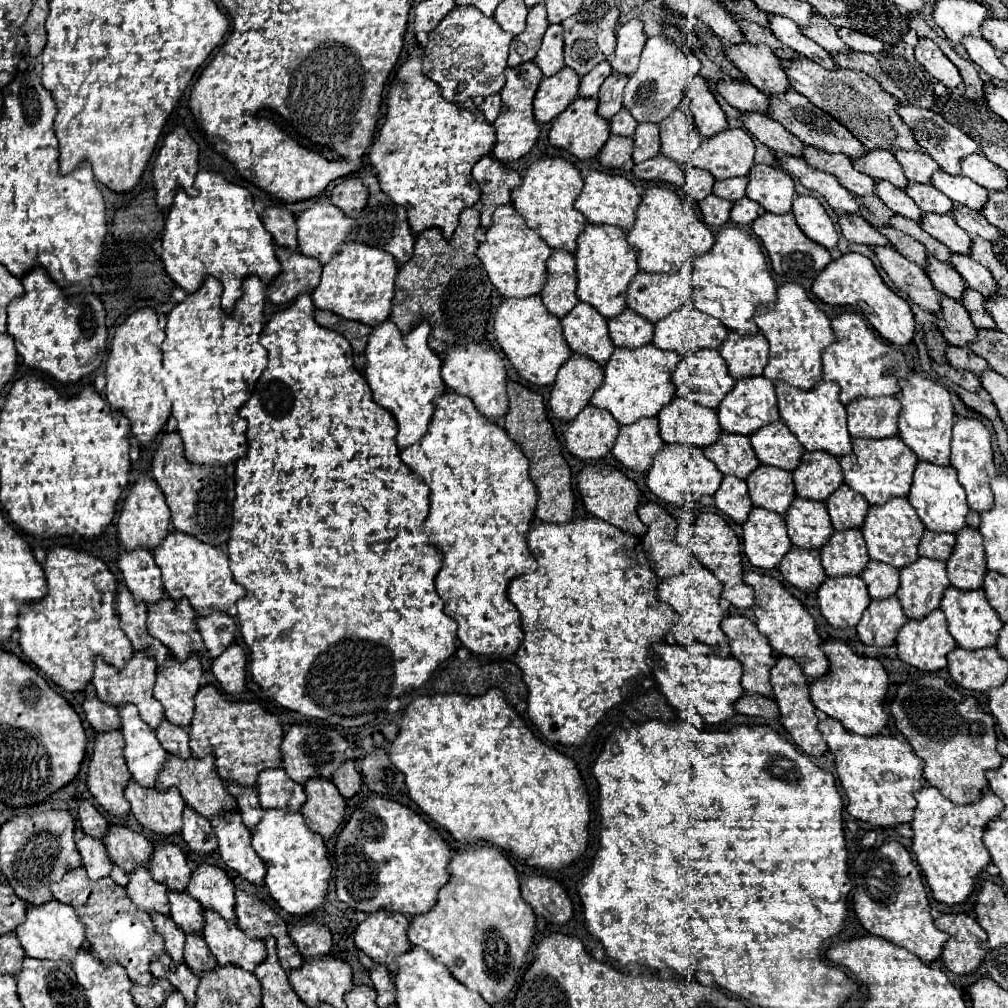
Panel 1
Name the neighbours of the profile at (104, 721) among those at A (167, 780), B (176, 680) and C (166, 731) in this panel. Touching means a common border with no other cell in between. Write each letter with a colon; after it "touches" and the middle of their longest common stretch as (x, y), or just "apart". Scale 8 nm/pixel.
A: apart
B: apart
C: apart

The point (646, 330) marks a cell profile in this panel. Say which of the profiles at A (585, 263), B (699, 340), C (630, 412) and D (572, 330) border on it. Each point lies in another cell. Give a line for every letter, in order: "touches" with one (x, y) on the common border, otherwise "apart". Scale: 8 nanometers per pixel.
A: touches (617, 315)
B: touches (653, 333)
C: touches (634, 348)
D: touches (609, 335)

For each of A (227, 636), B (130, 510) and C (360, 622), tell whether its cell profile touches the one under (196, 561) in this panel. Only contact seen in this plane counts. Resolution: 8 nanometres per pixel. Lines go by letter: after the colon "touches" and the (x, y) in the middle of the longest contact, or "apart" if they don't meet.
A: touches (214, 610)
B: touches (162, 540)
C: touches (236, 581)

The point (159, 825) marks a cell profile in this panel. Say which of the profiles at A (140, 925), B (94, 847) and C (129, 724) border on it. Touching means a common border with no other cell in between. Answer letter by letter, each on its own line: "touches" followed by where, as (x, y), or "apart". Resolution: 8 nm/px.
A: apart
B: apart
C: touches (142, 785)

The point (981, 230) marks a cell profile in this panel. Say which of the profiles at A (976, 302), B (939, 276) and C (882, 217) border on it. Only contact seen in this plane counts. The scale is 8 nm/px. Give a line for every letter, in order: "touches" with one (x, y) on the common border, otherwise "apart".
A: apart
B: apart
C: apart

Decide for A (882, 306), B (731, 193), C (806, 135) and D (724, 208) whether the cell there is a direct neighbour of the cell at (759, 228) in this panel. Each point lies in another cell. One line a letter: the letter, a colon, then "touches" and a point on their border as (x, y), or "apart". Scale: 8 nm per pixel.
A: touches (819, 273)
B: apart
C: apart
D: apart

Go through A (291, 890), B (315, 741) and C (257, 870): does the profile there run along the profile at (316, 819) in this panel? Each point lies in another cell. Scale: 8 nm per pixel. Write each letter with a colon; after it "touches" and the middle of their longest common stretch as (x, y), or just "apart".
A: touches (310, 828)
B: touches (318, 777)
C: apart

